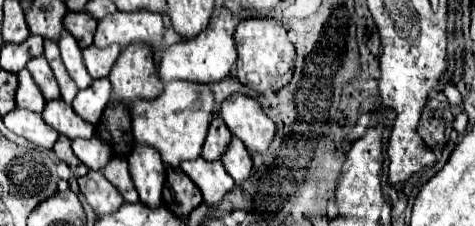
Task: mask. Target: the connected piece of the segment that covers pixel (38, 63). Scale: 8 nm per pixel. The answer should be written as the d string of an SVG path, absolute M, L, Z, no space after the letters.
M43 56L39 58L33 58L29 64L27 64L27 70L31 72L33 80L37 82L37 86L41 88L43 92L43 98L49 102L49 100L57 100L59 98L59 86L57 86L57 80L47 64L47 60Z

